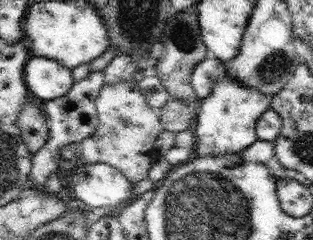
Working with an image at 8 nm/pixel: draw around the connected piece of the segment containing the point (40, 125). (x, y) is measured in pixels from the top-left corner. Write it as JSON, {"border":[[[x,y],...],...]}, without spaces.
{"border":[[[25,101],[16,120],[21,139],[31,154],[35,154],[47,144],[49,140],[49,128],[44,111],[31,102]]]}

